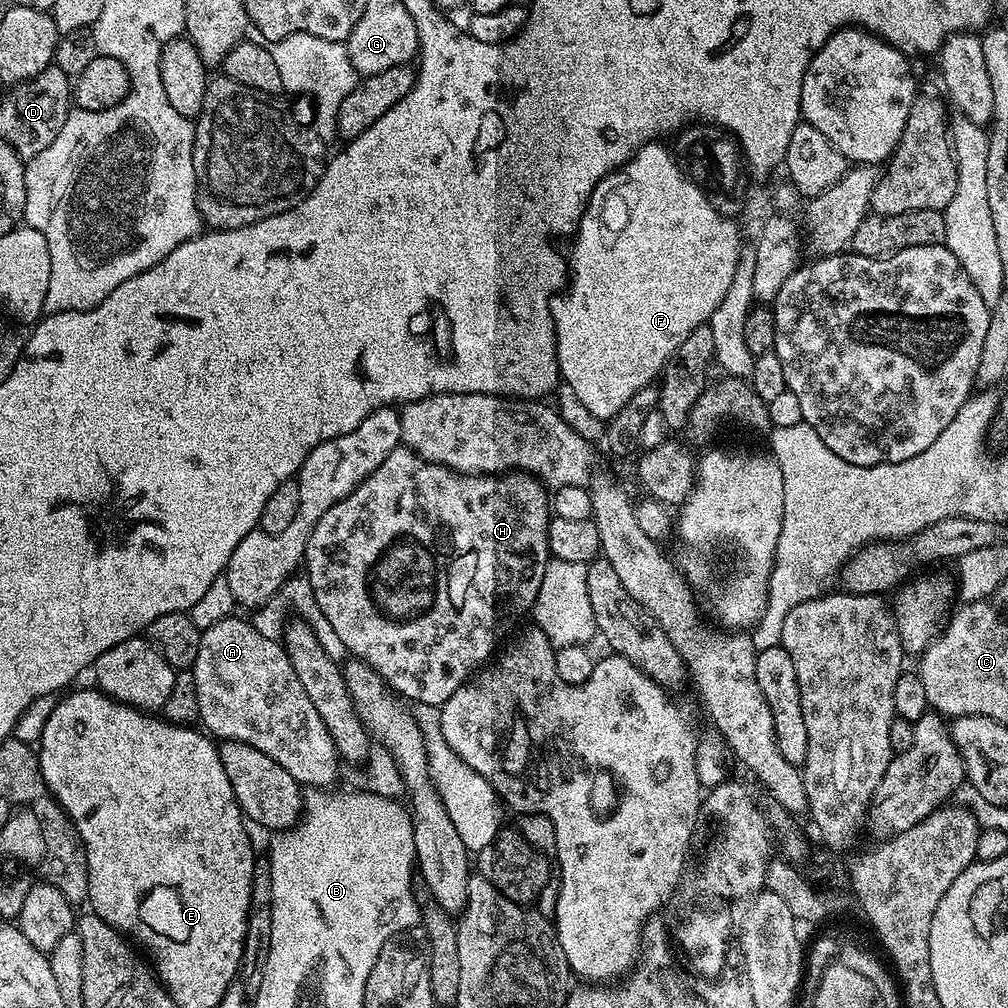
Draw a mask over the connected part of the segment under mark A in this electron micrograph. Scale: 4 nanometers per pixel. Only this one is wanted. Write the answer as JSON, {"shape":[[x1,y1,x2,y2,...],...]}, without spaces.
{"shape":[[228,616,225,620,216,620,201,631,198,658,194,658,190,671,194,678,194,690,197,691,199,723,204,723,203,727,213,737,220,736,221,741,246,742,254,746,254,750,270,754,270,758,274,758,274,762,278,762,278,766,282,766,282,770,286,770,302,786,324,790,335,785,332,783,336,780,338,763,336,747,322,718,318,718,318,710,314,710,314,702,310,702,306,690,302,690,302,682,298,682,298,674,294,674,294,666,290,666,290,658,284,653,280,640,258,634,247,619]]}

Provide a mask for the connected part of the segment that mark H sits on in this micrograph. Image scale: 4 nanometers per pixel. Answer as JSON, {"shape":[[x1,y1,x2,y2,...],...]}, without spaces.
{"shape":[[401,446,393,450,390,458,386,458,386,462,382,462,382,466,378,466,378,470,367,476,349,496,330,506,330,510,326,510,322,518,318,518,318,526,314,526,304,551,302,568,314,590,314,598,326,622,334,626,334,634,342,638,345,649,349,653,352,652,351,655,355,659,372,667,387,682,389,688,405,701,417,700,420,704,439,706,446,702,446,698,450,698,450,694,454,694,454,690,458,690,458,686,468,681,474,670,479,669,497,651,496,643,524,615,527,617,531,613,532,606,538,598,538,586,542,586,542,574,550,559,549,519,550,492,537,477,515,470,469,476,447,468,444,464,431,464,411,448]]}

